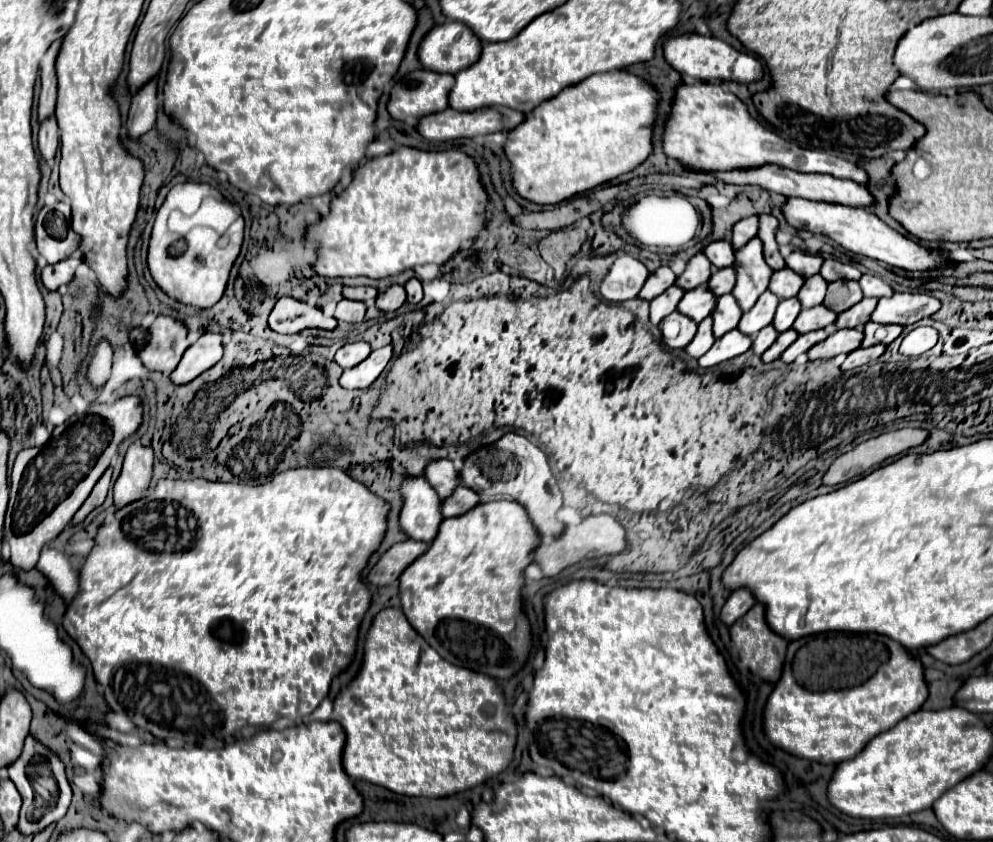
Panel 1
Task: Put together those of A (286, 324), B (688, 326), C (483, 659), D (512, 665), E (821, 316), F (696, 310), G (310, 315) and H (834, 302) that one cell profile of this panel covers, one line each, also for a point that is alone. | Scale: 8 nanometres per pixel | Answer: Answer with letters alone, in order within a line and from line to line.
A G
B
C D
E
F
H

